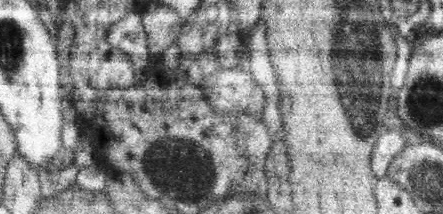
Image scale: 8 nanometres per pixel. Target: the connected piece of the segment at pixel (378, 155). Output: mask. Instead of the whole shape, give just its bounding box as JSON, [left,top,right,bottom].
[371,129,407,178]

